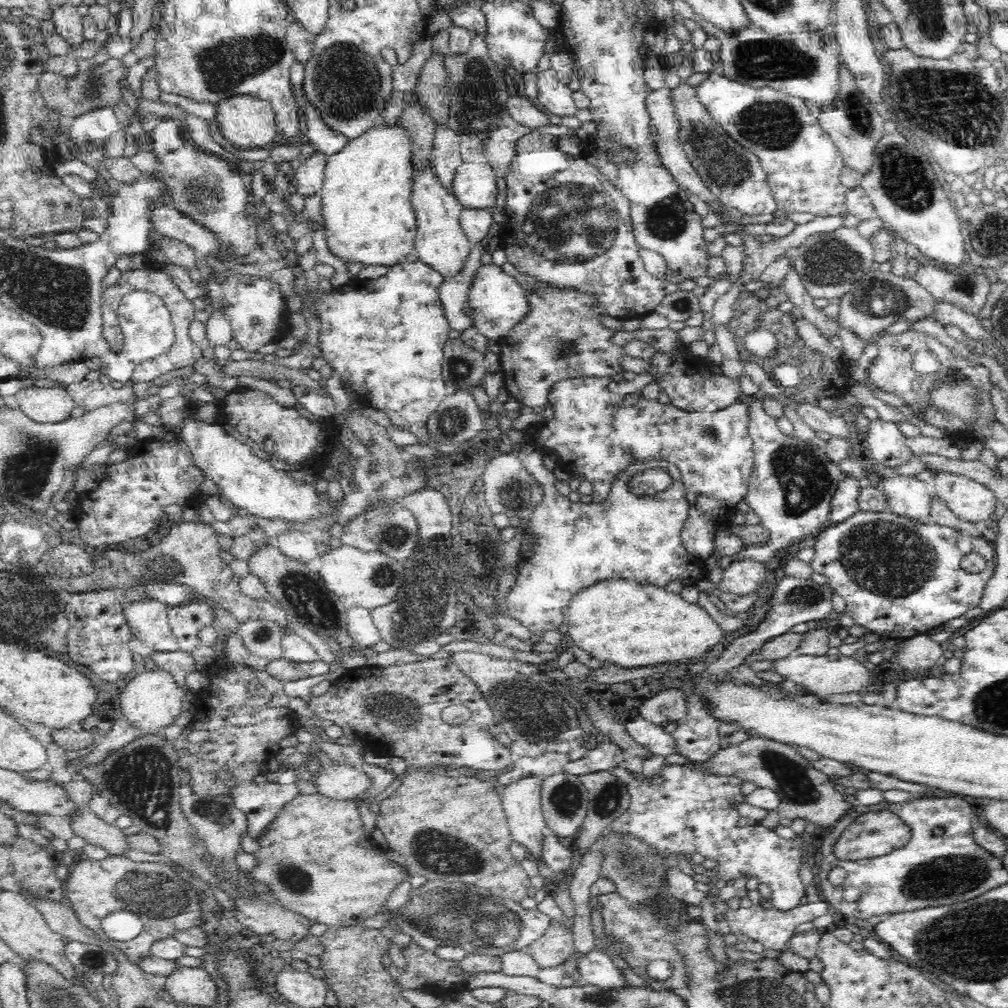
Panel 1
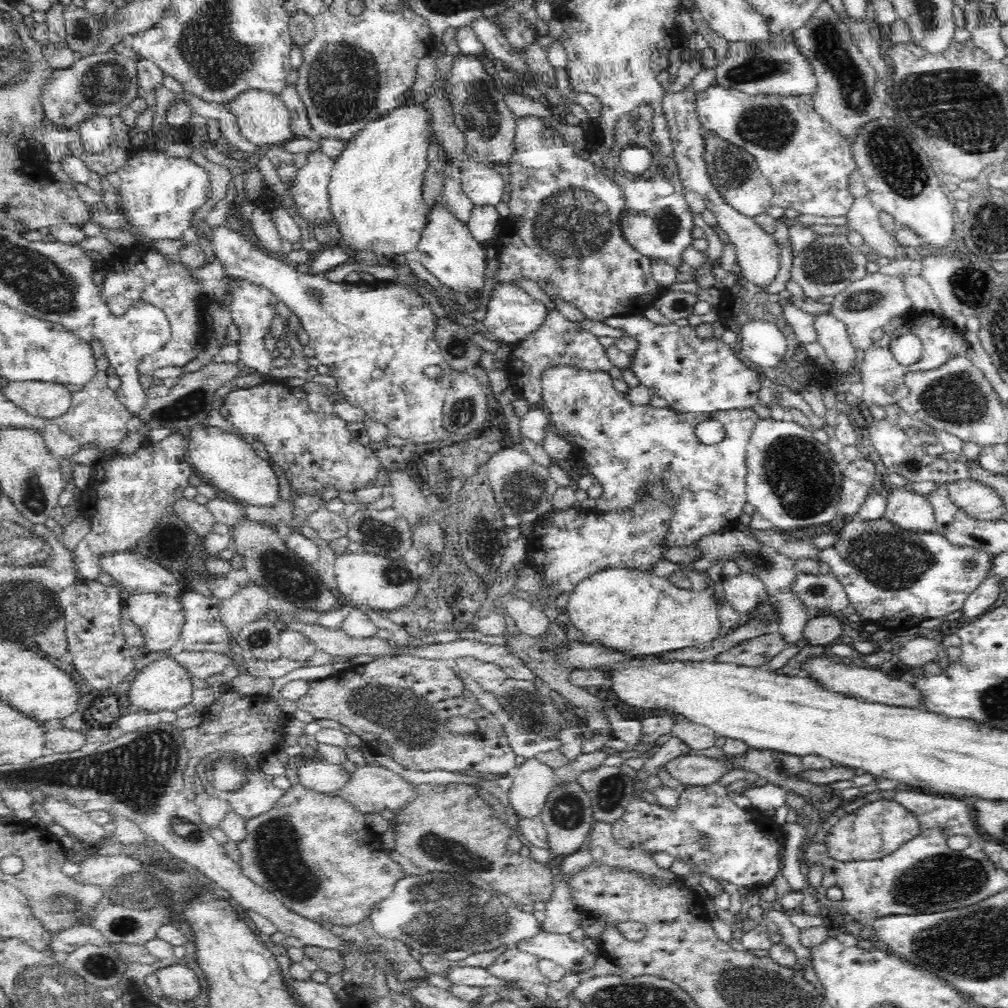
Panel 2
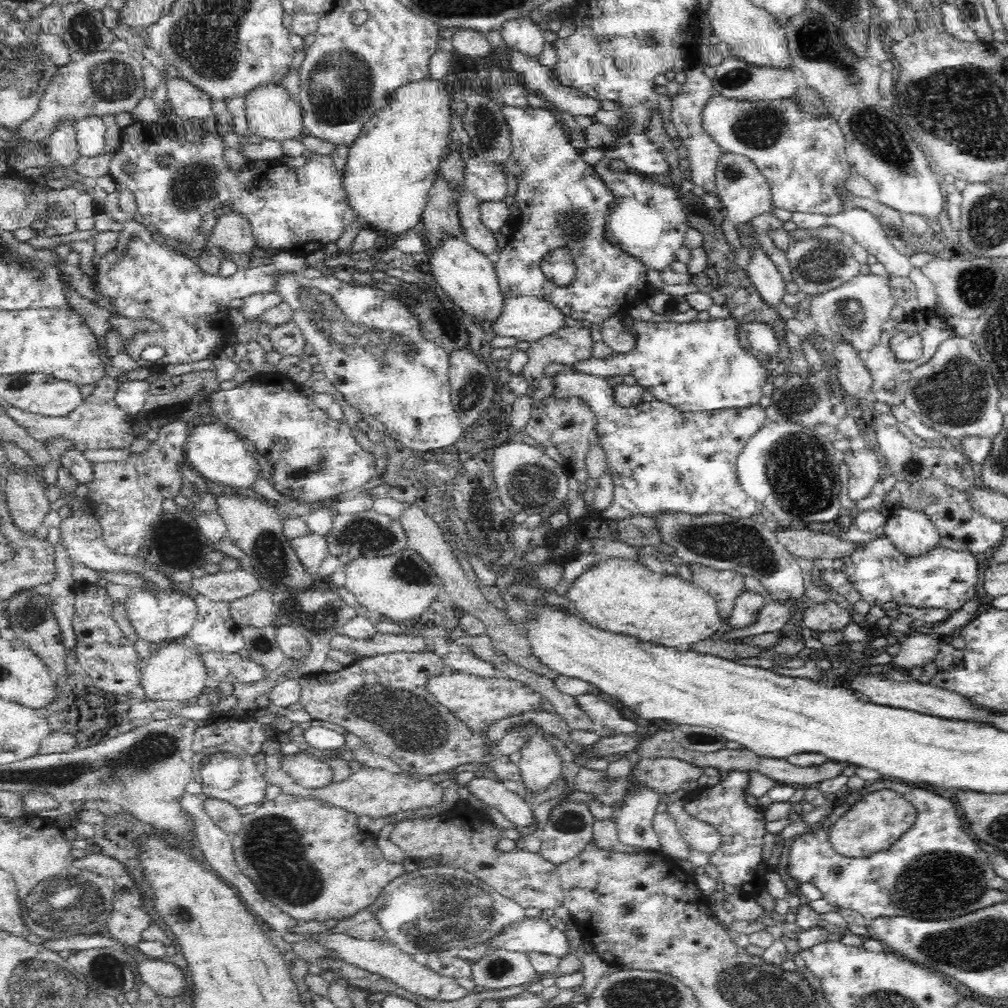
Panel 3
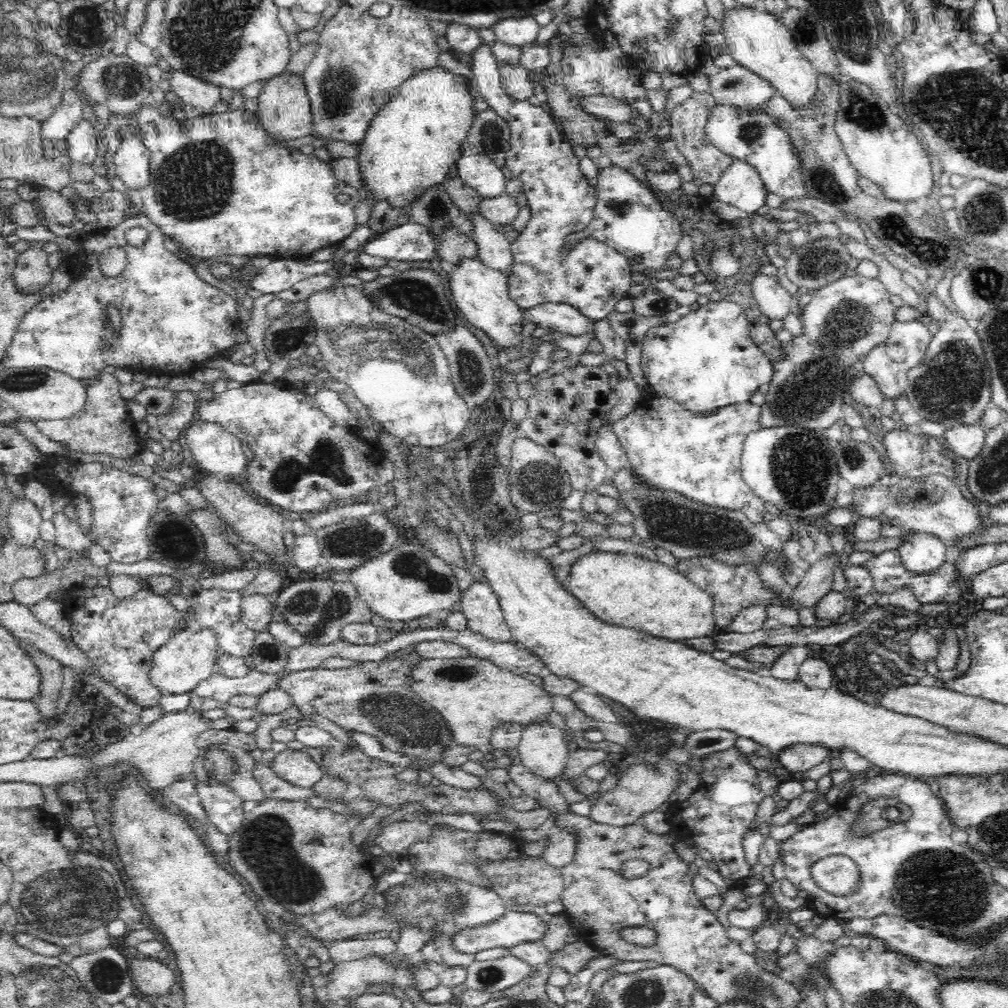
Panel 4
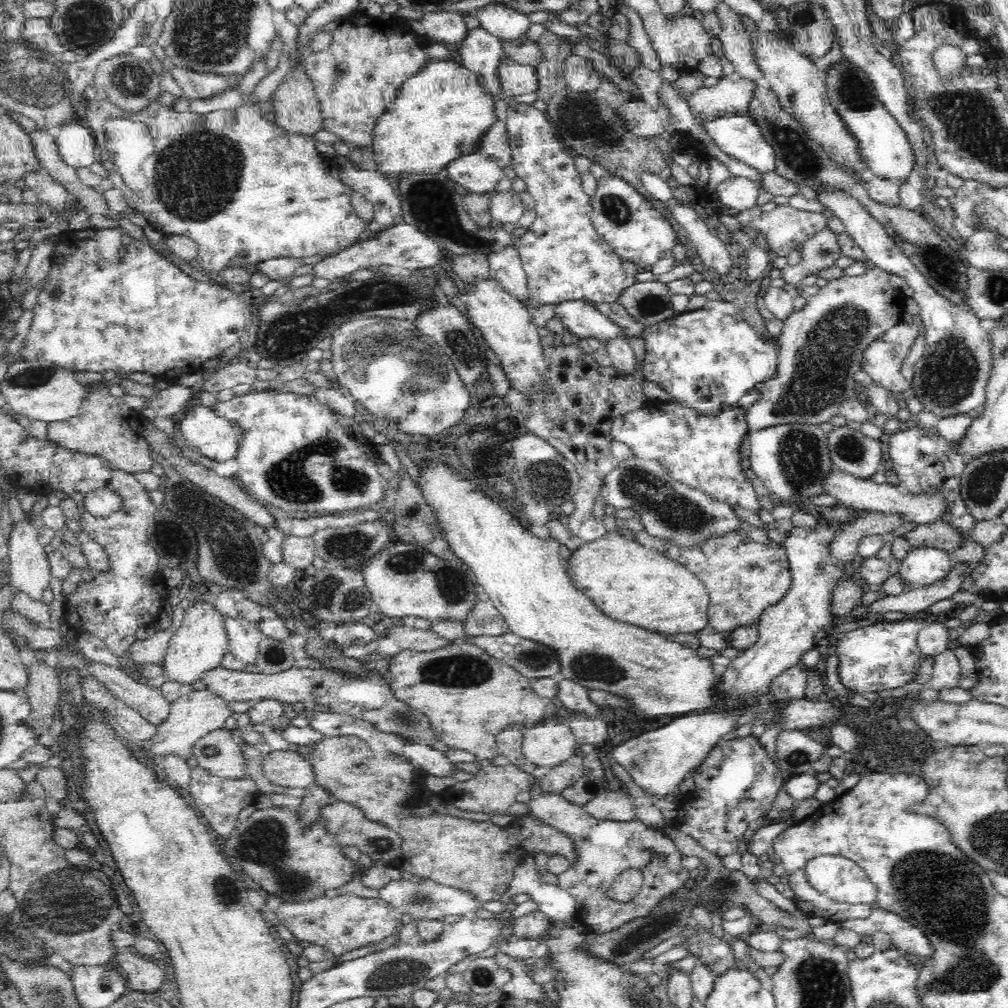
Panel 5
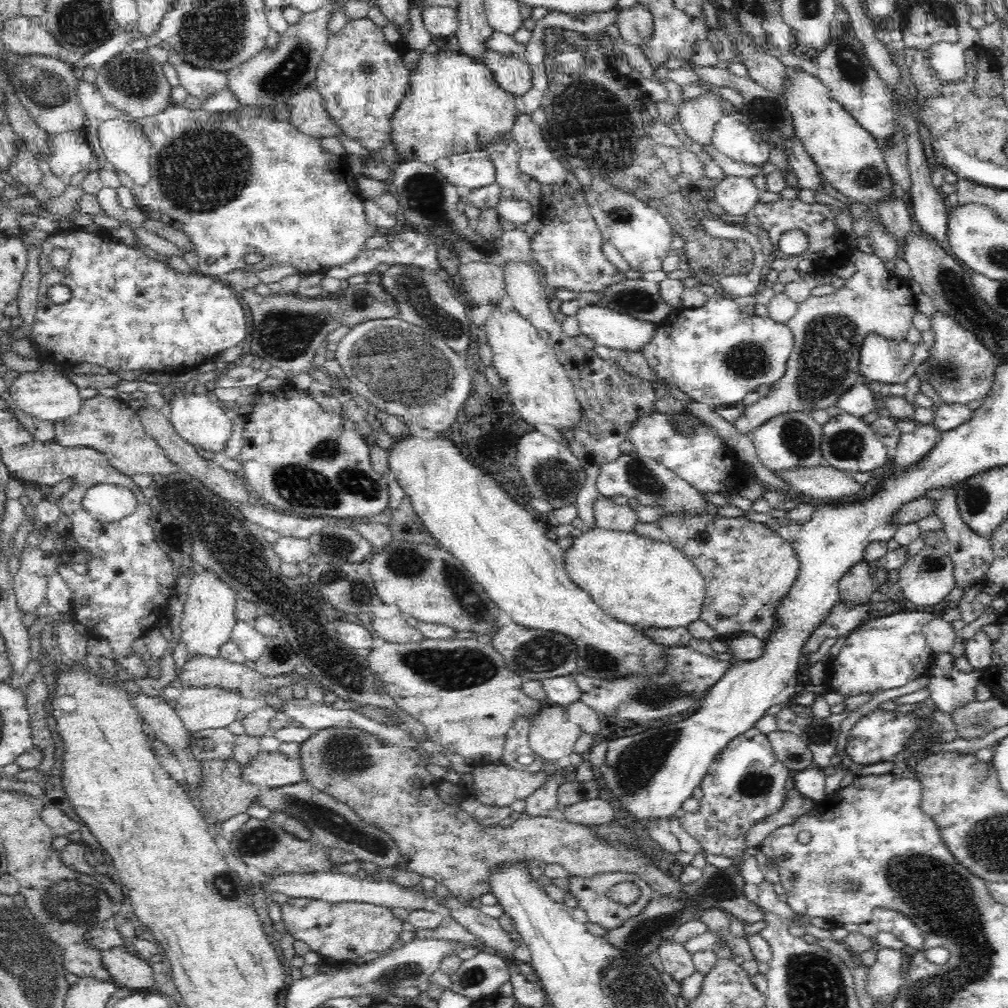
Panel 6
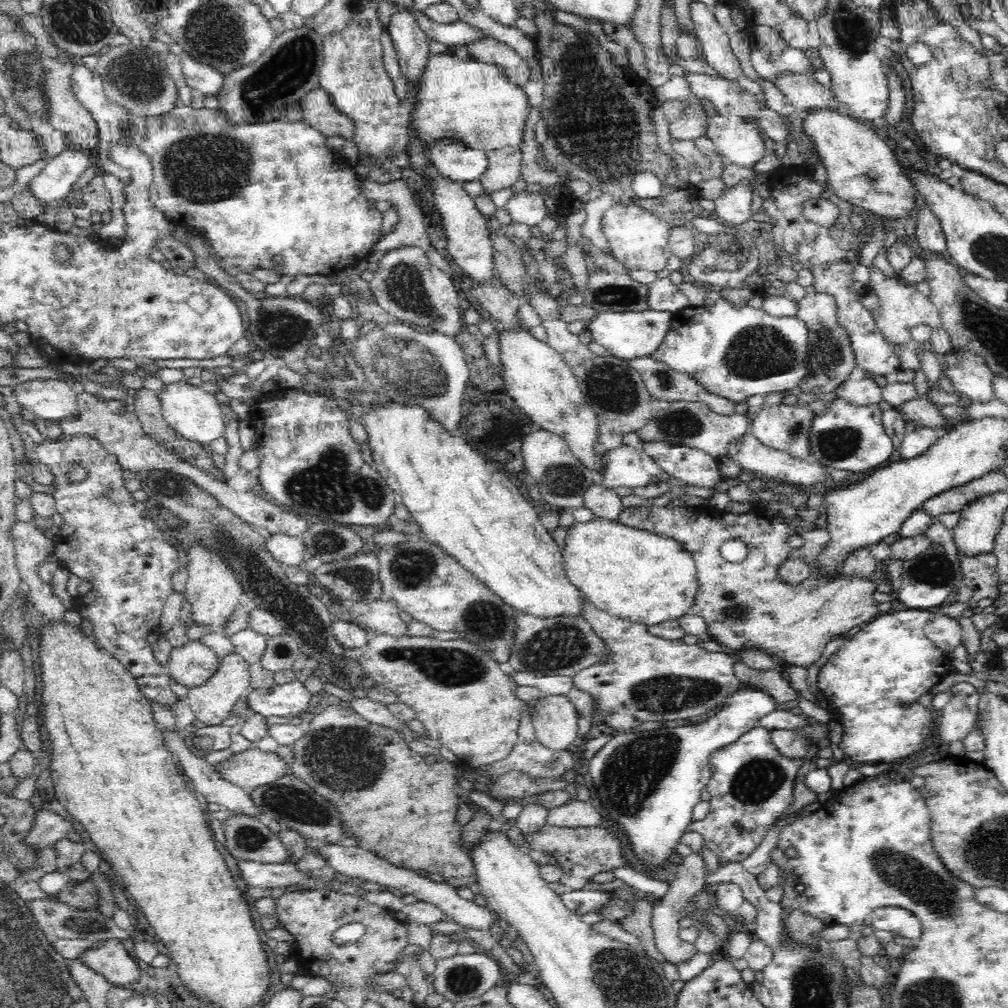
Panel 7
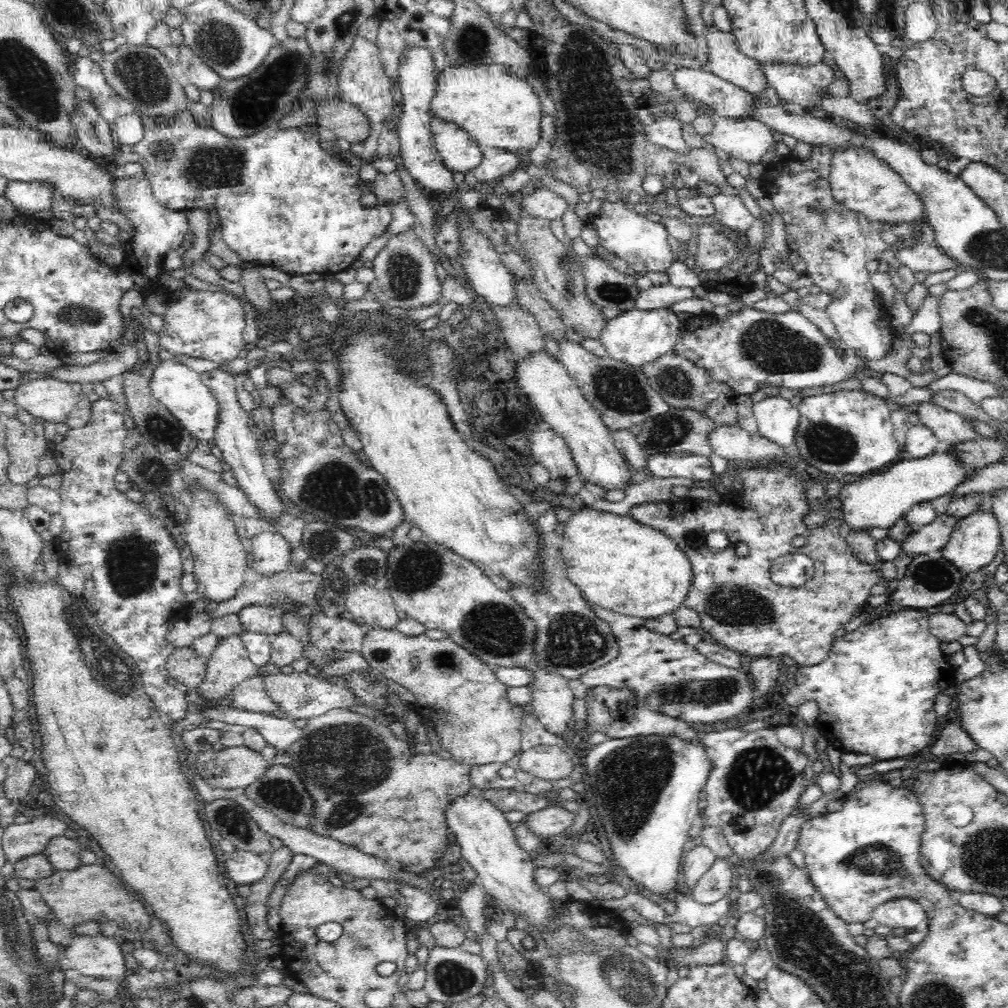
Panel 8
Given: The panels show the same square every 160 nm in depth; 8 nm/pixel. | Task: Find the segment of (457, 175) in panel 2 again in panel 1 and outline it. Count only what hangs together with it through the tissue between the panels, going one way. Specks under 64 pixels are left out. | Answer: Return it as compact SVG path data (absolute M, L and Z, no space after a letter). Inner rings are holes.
M436 123L433 135L431 167L436 171L442 185L451 193L455 170L463 163L460 137L447 123Z

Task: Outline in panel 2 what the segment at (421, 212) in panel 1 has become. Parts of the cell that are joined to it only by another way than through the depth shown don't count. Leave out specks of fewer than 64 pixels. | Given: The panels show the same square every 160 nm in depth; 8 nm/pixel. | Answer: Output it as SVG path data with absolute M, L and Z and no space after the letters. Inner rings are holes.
M436 201L427 212L427 224L421 232L417 250L419 262L428 269L443 285L469 296L482 292L485 285L486 253L485 247L472 235L466 224L446 207L443 201Z

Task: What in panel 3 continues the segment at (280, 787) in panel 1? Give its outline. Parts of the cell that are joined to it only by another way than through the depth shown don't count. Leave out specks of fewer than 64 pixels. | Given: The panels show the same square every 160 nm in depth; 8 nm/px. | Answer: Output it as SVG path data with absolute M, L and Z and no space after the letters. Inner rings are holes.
M242 754L241 776L238 782L228 789L218 789L203 783L203 792L207 798L229 802L236 808L246 808L250 804L262 804L266 800L267 782L263 772L256 767L253 756Z

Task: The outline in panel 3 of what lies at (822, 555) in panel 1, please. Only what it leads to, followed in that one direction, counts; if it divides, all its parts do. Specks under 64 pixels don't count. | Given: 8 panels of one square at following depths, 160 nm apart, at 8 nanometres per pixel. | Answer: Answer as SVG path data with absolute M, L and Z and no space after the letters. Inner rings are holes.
M885 534L861 543L850 556L844 558L841 571L850 581L851 588L873 609L899 605L954 612L974 595L980 582L980 564L972 552L953 550L942 543L926 554L907 556Z

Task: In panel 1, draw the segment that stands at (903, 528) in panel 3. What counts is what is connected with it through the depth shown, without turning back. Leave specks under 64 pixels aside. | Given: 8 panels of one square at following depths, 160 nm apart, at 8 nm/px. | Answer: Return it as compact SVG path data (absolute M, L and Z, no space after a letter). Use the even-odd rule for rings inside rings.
M916 474L884 478L877 488L884 494L888 511L920 522L929 521L931 484L920 480Z

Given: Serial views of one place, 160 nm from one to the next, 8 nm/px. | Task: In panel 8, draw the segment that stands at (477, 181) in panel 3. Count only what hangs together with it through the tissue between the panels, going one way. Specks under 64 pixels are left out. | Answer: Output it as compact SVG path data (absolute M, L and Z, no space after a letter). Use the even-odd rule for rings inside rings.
M433 116L430 124L435 149L447 169L458 174L468 174L482 164L483 148L476 146L465 130Z

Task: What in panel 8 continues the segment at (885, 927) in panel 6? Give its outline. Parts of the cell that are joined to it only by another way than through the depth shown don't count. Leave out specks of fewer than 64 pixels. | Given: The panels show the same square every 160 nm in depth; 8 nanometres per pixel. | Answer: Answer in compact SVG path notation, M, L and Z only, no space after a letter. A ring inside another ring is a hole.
M901 899L886 902L880 907L874 909L872 919L878 922L878 925L894 928L904 928L912 933L914 928L927 920L924 910L918 903L910 899Z

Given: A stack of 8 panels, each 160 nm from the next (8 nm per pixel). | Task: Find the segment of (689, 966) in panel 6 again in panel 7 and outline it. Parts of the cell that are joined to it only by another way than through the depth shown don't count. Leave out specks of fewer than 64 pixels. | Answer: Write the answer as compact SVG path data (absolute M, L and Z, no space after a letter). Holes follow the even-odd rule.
M693 851L682 860L678 866L676 878L670 882L670 889L666 892L666 896L655 904L652 912L652 928L658 951L664 955L666 962L674 964L676 967L690 962L697 954L697 948L691 942L680 938L679 922L688 916L688 900L706 889L706 876L708 873L706 873L706 864L702 858L702 853Z

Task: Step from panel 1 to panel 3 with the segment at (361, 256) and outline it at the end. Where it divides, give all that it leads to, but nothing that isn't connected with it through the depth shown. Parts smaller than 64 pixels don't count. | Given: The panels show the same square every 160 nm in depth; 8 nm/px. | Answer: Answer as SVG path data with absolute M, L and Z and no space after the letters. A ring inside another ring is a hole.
M428 78L412 82L394 91L390 104L378 110L350 144L347 161L341 172L345 200L354 213L354 220L360 230L367 228L377 234L379 247L391 247L392 243L410 232L422 220L429 199L427 192L431 182L439 175L439 164L449 143L451 104L445 82L430 81Z

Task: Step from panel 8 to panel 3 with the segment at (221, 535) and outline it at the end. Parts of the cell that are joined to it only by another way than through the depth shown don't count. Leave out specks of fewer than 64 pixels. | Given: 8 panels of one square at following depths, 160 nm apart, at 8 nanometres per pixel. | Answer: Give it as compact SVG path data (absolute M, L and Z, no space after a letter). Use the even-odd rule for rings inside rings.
M178 641L155 647L148 662L140 666L141 676L139 684L147 701L178 702L197 698L203 694L202 690L208 685L206 667L201 663L200 650L186 648Z

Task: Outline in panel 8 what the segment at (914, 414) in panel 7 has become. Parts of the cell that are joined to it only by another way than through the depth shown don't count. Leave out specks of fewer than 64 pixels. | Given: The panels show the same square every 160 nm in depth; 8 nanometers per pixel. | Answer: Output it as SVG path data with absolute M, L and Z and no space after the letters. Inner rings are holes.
M932 402L920 403L913 408L913 412L918 414L920 424L932 431L942 445L961 444L979 438L964 416L946 411Z

